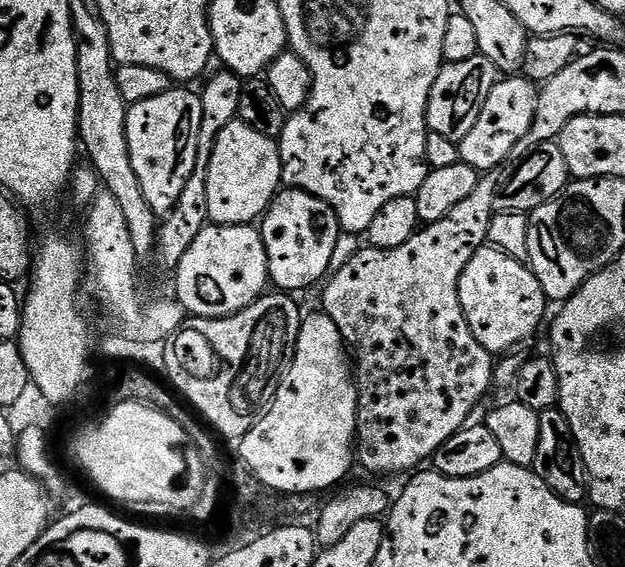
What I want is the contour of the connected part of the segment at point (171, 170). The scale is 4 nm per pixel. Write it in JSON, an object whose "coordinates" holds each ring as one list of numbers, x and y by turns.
{"coordinates":[[172,88,160,96,133,103,126,111,128,156,132,156,132,169,140,180,140,192,148,200,148,208,164,216,180,200,192,168,196,168,196,144,200,132,202,99,190,88]]}

